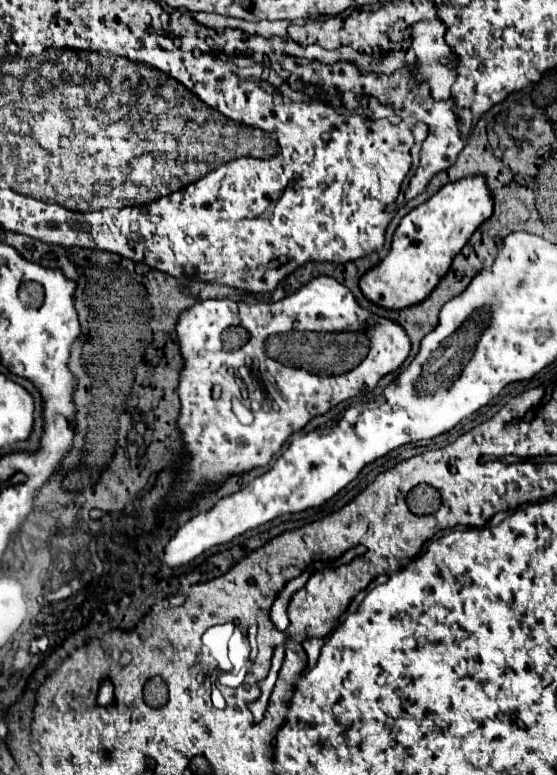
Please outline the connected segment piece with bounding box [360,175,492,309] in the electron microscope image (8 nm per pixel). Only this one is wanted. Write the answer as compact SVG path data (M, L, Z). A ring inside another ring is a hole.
M470 175L438 189L428 201L412 209L392 237L390 253L362 279L362 293L386 307L404 309L426 299L450 269L452 259L468 243L470 235L492 215L492 193L482 175Z

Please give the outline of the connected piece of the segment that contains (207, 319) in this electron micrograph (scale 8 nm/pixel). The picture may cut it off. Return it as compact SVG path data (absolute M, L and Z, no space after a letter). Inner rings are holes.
M316 277L312 281L308 281L304 287L300 287L296 293L276 301L276 303L242 303L242 301L232 301L232 299L208 299L202 303L196 303L194 307L186 309L180 319L178 319L178 339L180 339L180 351L182 357L186 359L186 365L182 369L182 377L180 377L180 385L178 385L178 393L180 393L180 401L182 401L182 413L178 419L178 427L184 433L184 449L190 455L188 465L184 467L186 473L184 475L184 483L182 489L174 491L170 497L170 505L176 509L188 507L190 499L194 495L198 495L204 485L218 485L226 479L226 475L230 473L242 473L242 471L250 471L254 467L264 467L268 465L268 461L272 459L274 453L280 451L282 443L294 433L300 431L312 417L326 413L330 407L338 405L340 401L346 401L350 397L356 395L364 395L368 391L372 391L376 387L376 383L380 381L380 377L384 377L390 371L396 371L406 357L410 355L410 339L404 331L404 327L392 319L386 317L378 317L372 315L370 311L366 311L364 307L358 305L354 293L338 283L334 277ZM358 329L372 329L372 349L366 355L366 359L354 367L352 371L344 373L344 375L328 375L328 379L320 379L320 375L310 373L306 369L294 369L290 365L284 365L280 361L274 361L270 357L266 357L264 353L264 343L268 337L278 335L278 333L288 333L288 331L358 331ZM252 357L258 359L262 363L262 373L264 373L264 387L266 387L266 397L262 401L260 411L254 413L254 421L250 425L242 425L238 423L236 415L232 413L232 397L236 395L234 385L230 383L230 377L234 377L230 371L238 369L244 365L244 359ZM214 383L222 385L222 397L220 399L212 399L210 387Z

